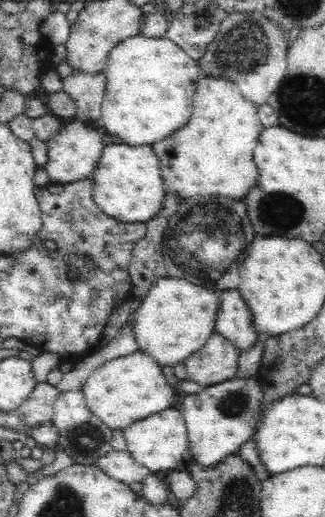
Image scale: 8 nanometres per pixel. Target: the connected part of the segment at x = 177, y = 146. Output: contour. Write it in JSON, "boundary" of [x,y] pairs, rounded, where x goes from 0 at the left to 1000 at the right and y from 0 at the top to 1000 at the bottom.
{"boundary":[[[615,141],[594,203],[588,230],[572,242],[465,280],[486,306],[508,369],[526,373],[554,397],[566,389],[609,391],[640,381],[702,381],[714,389],[745,389],[782,366],[782,354],[794,346],[788,323],[775,315],[775,296],[806,253],[791,211],[751,193],[742,176],[705,153],[625,141]]]}

